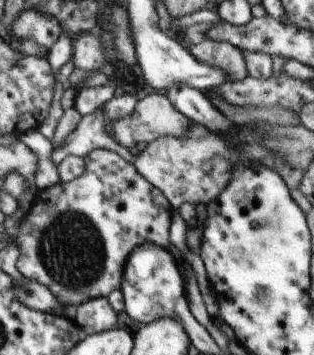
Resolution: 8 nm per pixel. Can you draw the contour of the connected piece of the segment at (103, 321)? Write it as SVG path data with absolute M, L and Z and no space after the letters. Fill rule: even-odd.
M97 297L78 307L74 322L86 335L92 335L118 328L117 315L106 297Z

